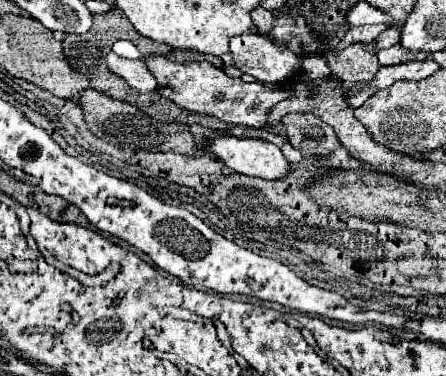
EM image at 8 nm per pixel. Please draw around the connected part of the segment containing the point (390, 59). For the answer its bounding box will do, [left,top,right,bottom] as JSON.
[378,45,428,65]

